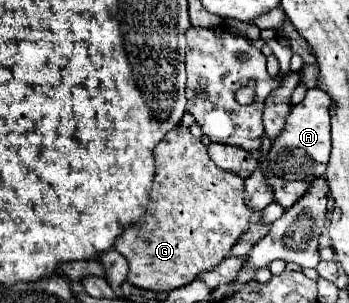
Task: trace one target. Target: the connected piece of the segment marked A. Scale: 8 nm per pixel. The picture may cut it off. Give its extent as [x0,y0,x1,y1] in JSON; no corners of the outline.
[268,88,332,180]

